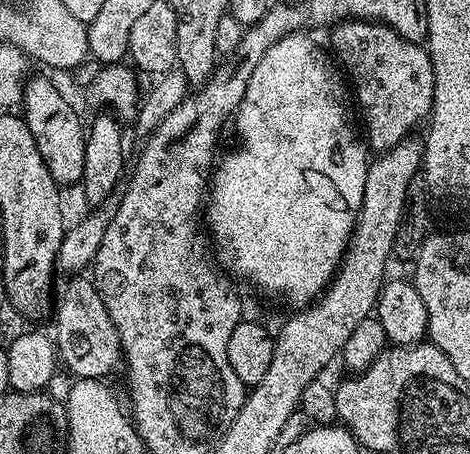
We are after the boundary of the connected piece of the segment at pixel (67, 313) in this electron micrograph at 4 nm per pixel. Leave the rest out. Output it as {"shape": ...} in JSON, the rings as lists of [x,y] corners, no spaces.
{"shape":[[[72,275],[67,278],[68,286],[64,289],[64,294],[60,297],[60,302],[55,302],[54,313],[56,309],[56,333],[54,332],[54,340],[56,342],[56,352],[58,354],[59,360],[69,369],[73,374],[73,378],[79,379],[81,377],[95,377],[97,379],[108,379],[108,376],[117,368],[118,370],[122,365],[122,354],[120,352],[120,340],[118,339],[118,331],[114,327],[114,323],[110,319],[110,311],[106,311],[106,303],[102,303],[102,295],[98,295],[96,290],[96,282],[92,280],[91,276],[88,275]]]}

